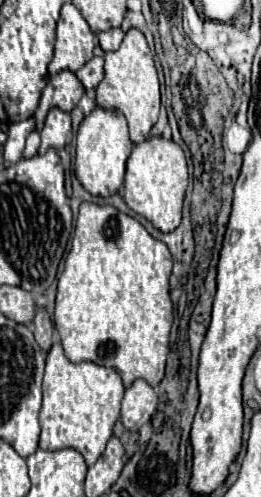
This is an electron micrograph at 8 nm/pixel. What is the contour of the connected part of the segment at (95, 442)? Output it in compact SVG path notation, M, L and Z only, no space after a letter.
M54 342L46 356L44 372L44 400L40 410L40 448L42 450L60 450L74 448L78 450L86 464L94 464L106 442L112 438L114 422L120 418L120 402L124 396L124 386L114 368L104 368L92 362L72 364L62 350L60 342Z

